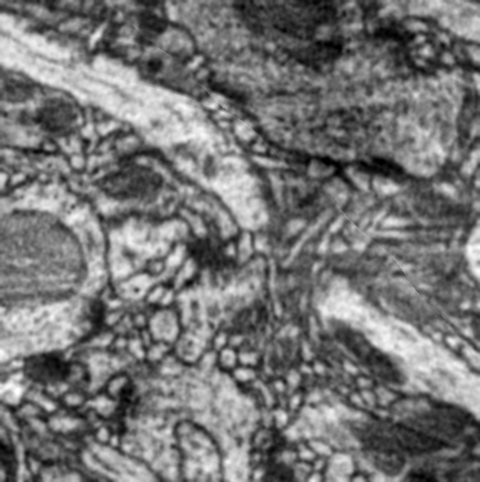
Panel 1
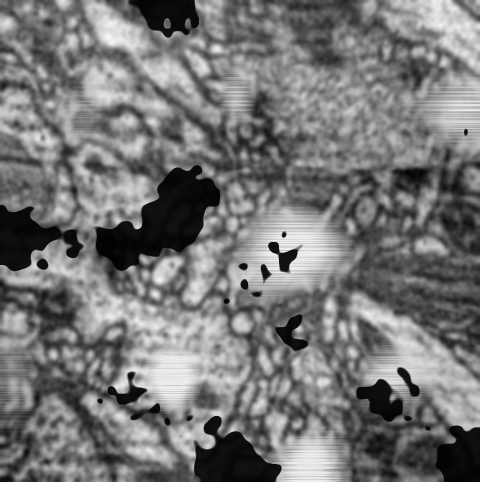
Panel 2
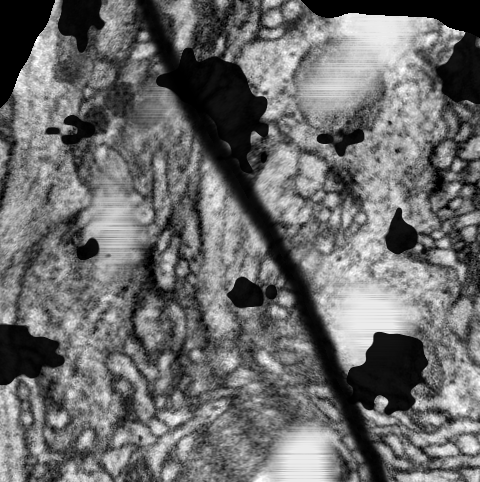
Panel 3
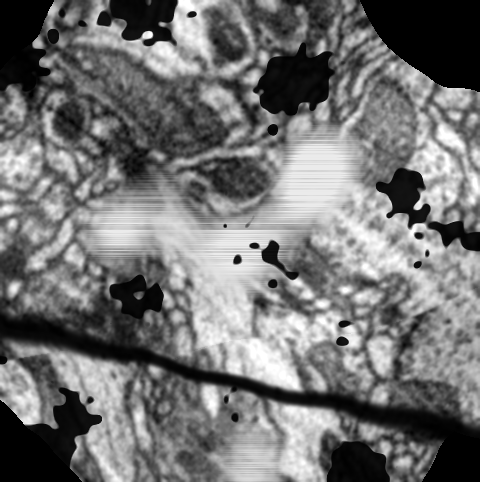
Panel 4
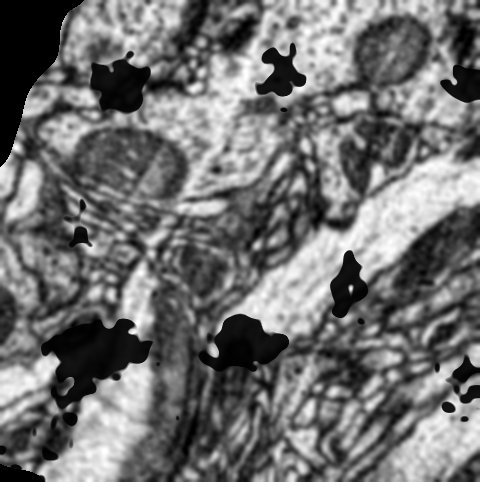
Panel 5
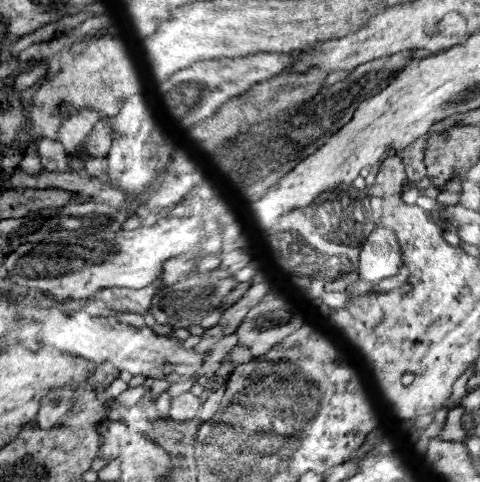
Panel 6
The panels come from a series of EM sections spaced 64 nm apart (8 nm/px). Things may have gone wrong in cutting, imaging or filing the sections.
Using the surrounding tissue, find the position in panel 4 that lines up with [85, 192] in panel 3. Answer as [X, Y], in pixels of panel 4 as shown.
[131, 379]

